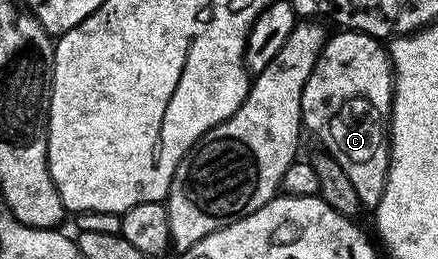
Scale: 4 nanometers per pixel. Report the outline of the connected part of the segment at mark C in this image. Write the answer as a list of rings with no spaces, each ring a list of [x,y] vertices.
[[[340,30],[326,40],[301,100],[304,128],[317,137],[324,152],[339,163],[354,184],[362,206],[375,209],[389,170],[389,126],[395,74],[388,48],[376,37],[357,30]]]

